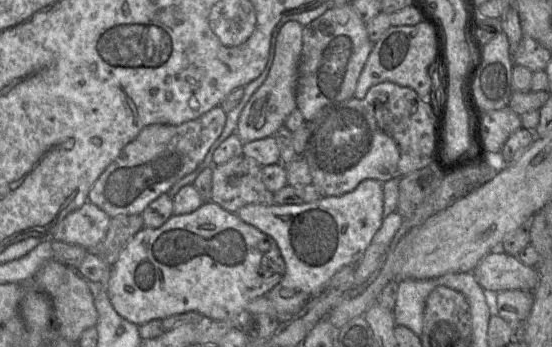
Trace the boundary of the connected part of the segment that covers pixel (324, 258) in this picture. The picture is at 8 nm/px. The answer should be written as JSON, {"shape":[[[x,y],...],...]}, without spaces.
{"shape":[[[365,179],[353,191],[341,196],[325,196],[305,204],[268,206],[248,204],[235,213],[246,224],[271,236],[285,261],[286,271],[282,280],[267,294],[280,315],[278,318],[280,322],[295,317],[309,301],[325,292],[330,279],[344,266],[356,266],[359,263],[365,250],[372,243],[375,233],[382,225],[383,208],[383,183],[375,179]]]}

